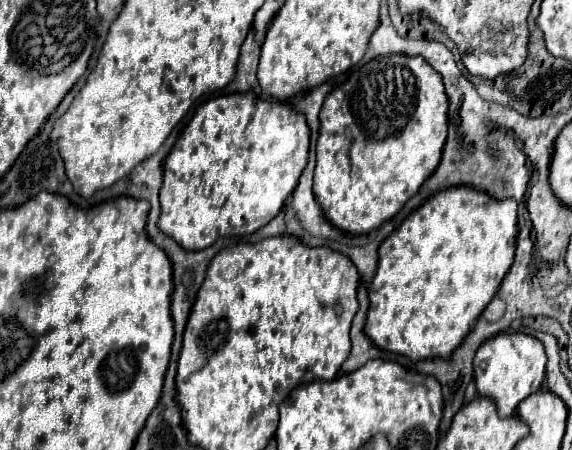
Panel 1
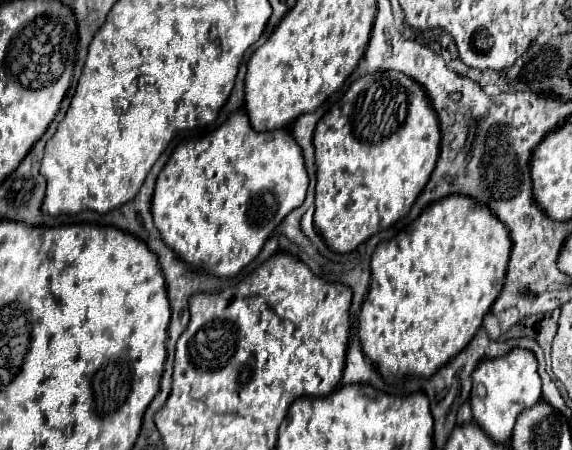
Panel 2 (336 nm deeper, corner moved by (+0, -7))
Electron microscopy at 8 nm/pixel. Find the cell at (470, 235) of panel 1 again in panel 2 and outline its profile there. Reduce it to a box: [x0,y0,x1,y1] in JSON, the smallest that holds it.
[358,195,510,383]

